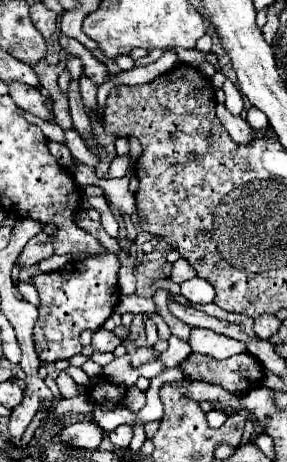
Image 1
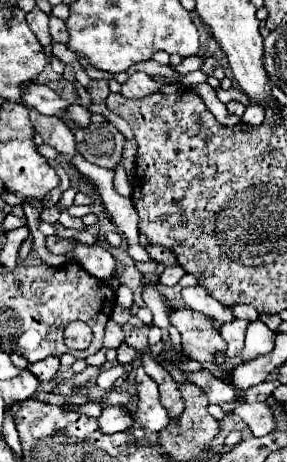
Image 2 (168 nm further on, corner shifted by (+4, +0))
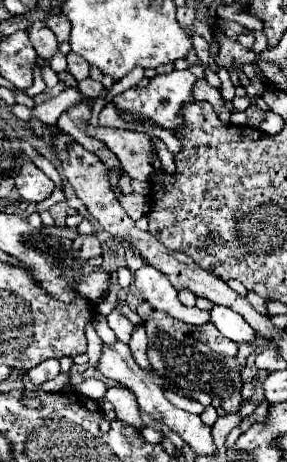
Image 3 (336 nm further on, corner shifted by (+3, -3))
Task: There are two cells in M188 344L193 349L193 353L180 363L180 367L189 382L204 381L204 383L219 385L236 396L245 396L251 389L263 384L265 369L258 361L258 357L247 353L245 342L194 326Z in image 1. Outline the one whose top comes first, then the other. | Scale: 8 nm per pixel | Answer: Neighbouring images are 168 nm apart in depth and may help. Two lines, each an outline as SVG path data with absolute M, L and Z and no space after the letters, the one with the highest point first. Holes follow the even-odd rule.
M196 326L192 327L188 344L193 349L193 353L205 354L215 360L224 360L236 354L247 353L245 342Z
M191 353L180 367L189 382L204 381L219 385L236 396L245 396L251 389L263 384L265 370L258 357L250 353L236 354L224 360Z

